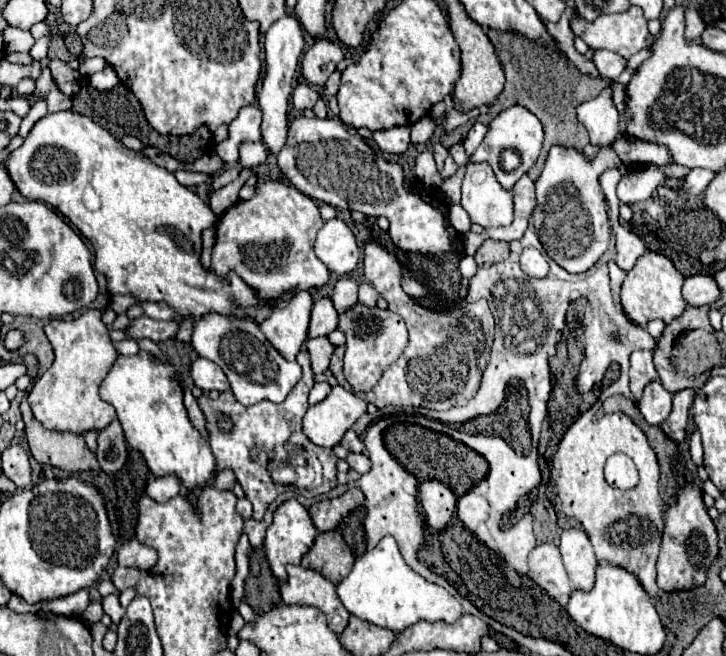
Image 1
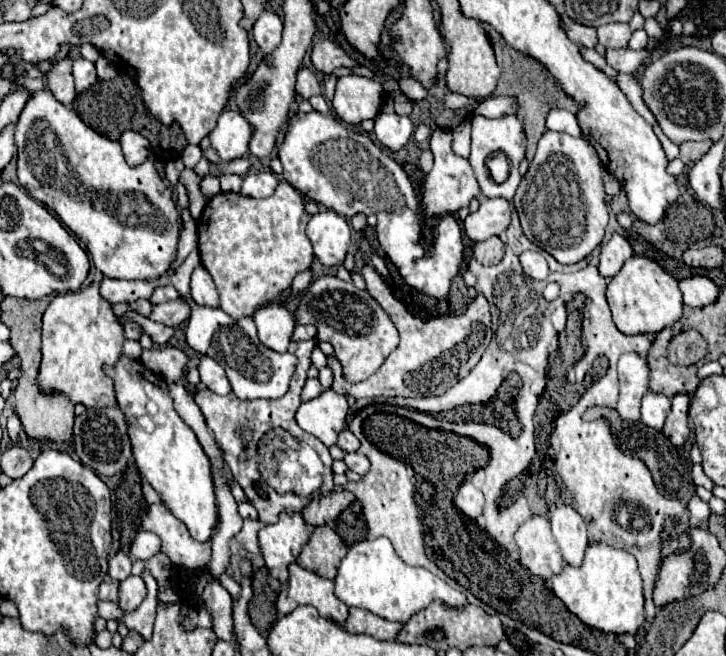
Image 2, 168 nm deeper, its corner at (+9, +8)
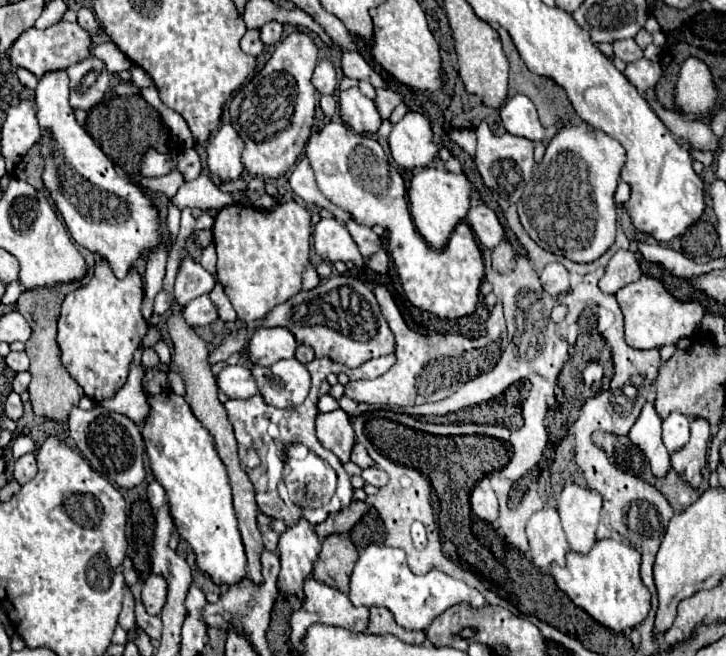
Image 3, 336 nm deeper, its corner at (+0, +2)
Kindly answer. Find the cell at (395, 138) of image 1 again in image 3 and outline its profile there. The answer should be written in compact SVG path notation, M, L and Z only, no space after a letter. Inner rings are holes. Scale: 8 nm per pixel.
M407 112L391 130L389 134L389 148L391 156L397 166L401 168L425 168L433 160L439 158L439 144L433 140L433 130L429 120L419 112Z

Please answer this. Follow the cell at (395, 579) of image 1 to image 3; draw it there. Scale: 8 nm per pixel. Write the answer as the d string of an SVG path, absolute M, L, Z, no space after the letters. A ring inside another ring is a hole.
M379 544L367 546L363 554L359 556L355 570L351 574L349 600L355 606L389 608L397 624L403 626L405 630L427 630L439 614L443 614L447 608L459 602L469 602L473 608L481 608L485 604L485 598L479 590L467 586L461 580L447 576L445 572L437 568L433 568L431 572L423 576L415 576L405 564L405 554L399 548L389 548L389 546L379 546Z

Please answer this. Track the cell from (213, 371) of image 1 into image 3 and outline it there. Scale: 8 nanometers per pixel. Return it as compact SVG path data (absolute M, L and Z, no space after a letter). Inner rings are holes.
M245 364L227 366L217 376L217 384L219 384L219 390L225 392L229 398L247 400L247 398L259 394L259 388L257 388L257 384L253 380L253 374Z

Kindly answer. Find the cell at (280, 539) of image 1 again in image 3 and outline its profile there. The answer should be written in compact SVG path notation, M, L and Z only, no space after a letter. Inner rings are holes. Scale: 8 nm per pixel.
M301 518L295 526L281 534L279 538L281 592L303 598L303 582L311 578L311 570L319 556L319 550L321 550L319 538L305 518Z

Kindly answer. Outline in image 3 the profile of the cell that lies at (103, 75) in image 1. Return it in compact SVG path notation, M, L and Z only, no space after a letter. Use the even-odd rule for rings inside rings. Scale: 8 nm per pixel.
M91 56L67 68L71 80L71 108L89 112L109 90L111 72L105 62Z

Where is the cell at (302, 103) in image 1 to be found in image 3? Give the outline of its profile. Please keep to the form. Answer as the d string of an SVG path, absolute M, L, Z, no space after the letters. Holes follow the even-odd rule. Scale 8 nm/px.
M321 60L317 64L313 86L319 90L319 94L333 94L337 90L337 70L331 60Z

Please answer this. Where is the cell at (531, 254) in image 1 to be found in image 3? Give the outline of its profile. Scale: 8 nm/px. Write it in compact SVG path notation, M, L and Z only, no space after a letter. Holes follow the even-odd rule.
M561 262L547 264L547 266L541 270L541 284L543 284L545 292L551 294L551 296L567 294L567 292L571 290L569 272L567 272L567 268L565 268Z

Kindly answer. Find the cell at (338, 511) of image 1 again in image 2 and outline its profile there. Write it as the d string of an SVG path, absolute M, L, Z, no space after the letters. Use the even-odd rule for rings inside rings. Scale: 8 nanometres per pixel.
M348 490L324 494L324 496L312 498L302 510L302 516L310 526L322 526L326 522L334 522L338 514L344 508L348 508L352 502L354 502L354 494Z

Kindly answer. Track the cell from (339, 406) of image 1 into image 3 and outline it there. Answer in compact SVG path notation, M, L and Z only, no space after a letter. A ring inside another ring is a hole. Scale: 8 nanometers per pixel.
M343 410L317 416L317 438L343 464L349 462L349 454L355 444L355 432L349 422L349 416Z

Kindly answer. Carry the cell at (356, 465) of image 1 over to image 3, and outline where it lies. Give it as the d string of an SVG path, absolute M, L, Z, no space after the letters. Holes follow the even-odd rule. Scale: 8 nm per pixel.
M373 466L373 468L369 468L369 470L363 470L363 480L367 482L367 484L373 484L373 486L377 486L377 488L381 488L381 486L385 486L387 482L389 482L389 476L381 470L381 468L377 468L377 466Z

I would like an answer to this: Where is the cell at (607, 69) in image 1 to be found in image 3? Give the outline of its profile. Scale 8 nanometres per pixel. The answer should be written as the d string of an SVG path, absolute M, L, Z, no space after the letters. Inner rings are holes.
M641 58L637 62L631 62L627 64L627 70L625 70L625 76L627 80L641 92L645 94L647 90L653 90L659 80L663 78L663 68L661 64L657 62L651 62L647 58Z

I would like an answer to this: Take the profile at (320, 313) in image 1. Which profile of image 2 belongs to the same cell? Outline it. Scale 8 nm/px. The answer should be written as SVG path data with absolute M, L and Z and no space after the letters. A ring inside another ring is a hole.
M296 324L294 340L312 340L316 336L316 326L312 324Z

